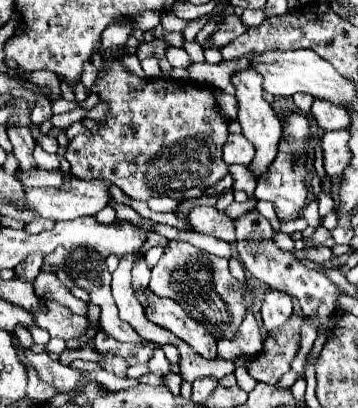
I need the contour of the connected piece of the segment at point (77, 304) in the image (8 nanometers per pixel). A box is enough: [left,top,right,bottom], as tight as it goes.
[34,273,88,315]

